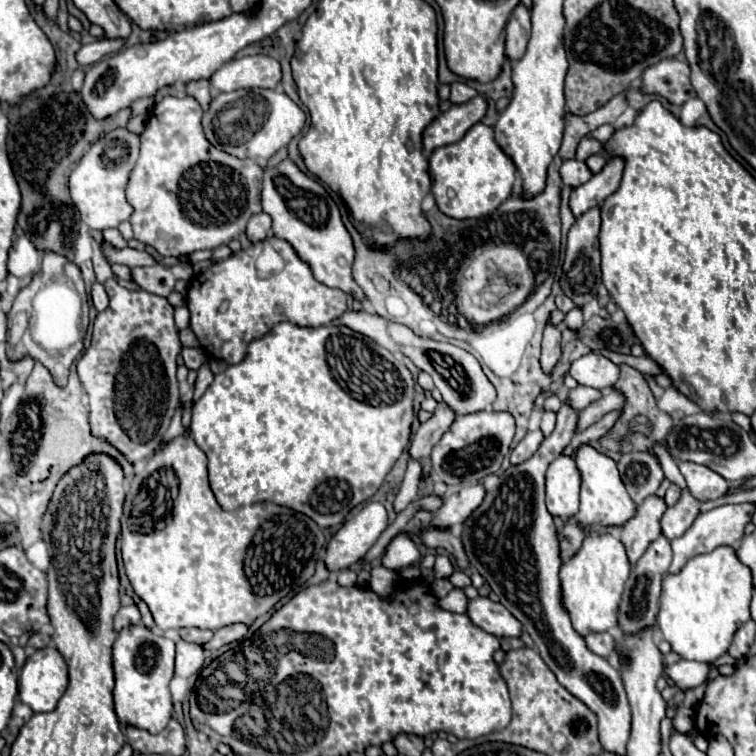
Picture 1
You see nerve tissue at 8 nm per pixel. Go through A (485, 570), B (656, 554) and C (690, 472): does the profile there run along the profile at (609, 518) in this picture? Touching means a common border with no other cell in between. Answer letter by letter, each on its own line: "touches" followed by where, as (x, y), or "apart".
A: touches (559, 544)
B: apart
C: apart

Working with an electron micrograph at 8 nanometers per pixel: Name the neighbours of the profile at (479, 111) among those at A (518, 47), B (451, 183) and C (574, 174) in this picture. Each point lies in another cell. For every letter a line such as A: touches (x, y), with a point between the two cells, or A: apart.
A: apart
B: touches (454, 142)
C: apart

